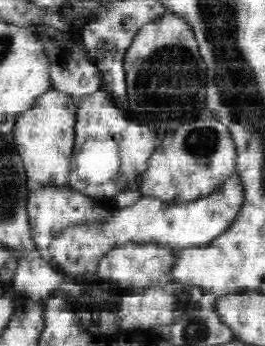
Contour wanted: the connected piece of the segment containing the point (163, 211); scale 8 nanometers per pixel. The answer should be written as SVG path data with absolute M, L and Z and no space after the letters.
M237 173L223 182L214 193L196 201L169 203L158 198L141 197L134 204L117 208L91 226L82 223L81 226L66 227L61 234L53 237L46 254L57 261L64 273L97 275L101 258L111 249L129 242L153 242L171 249L205 246L233 225L243 202L243 184Z

